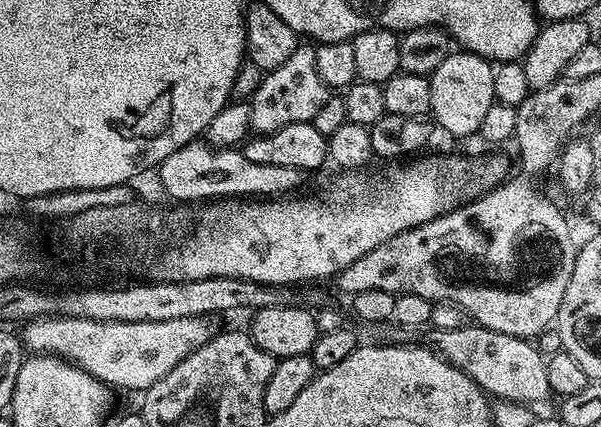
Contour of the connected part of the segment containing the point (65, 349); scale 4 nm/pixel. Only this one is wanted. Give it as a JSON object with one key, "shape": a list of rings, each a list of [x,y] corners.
{"shape":[[[42,316],[22,325],[21,340],[32,353],[61,356],[112,390],[128,388],[139,394],[165,378],[193,350],[208,344],[217,334],[215,322],[209,316],[173,318],[170,322],[97,322],[89,318]]]}

